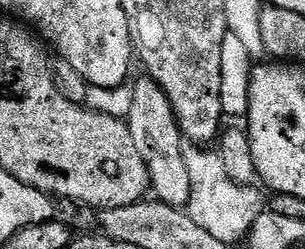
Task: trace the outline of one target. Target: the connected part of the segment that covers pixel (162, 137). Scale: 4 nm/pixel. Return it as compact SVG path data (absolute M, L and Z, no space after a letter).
M143 74L132 85L133 104L127 119L135 148L148 166L150 187L156 199L168 206L186 207L191 194L191 177L185 158L184 133L175 119L174 108L166 92L154 79Z

